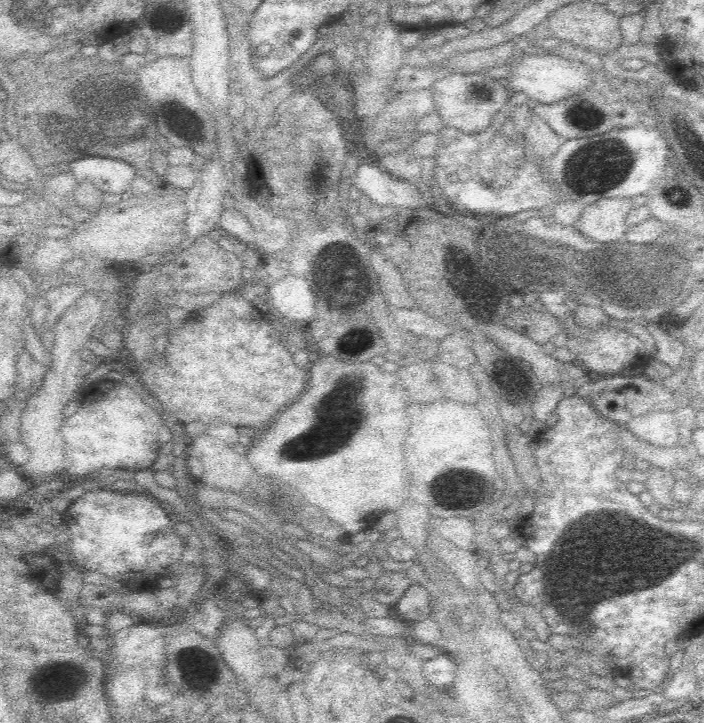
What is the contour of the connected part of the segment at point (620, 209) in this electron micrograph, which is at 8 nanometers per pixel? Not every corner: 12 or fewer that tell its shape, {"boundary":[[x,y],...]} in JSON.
{"boundary":[[600,198],[578,230],[596,242],[626,232],[630,198]]}

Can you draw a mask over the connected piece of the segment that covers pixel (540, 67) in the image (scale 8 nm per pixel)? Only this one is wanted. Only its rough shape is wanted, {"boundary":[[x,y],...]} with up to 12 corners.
{"boundary":[[524,56],[510,88],[554,104],[592,86],[586,64]]}

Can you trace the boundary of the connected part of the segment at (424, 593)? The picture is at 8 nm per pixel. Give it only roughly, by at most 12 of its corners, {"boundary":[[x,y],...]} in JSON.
{"boundary":[[416,579],[395,610],[405,623],[430,616],[430,594]]}

